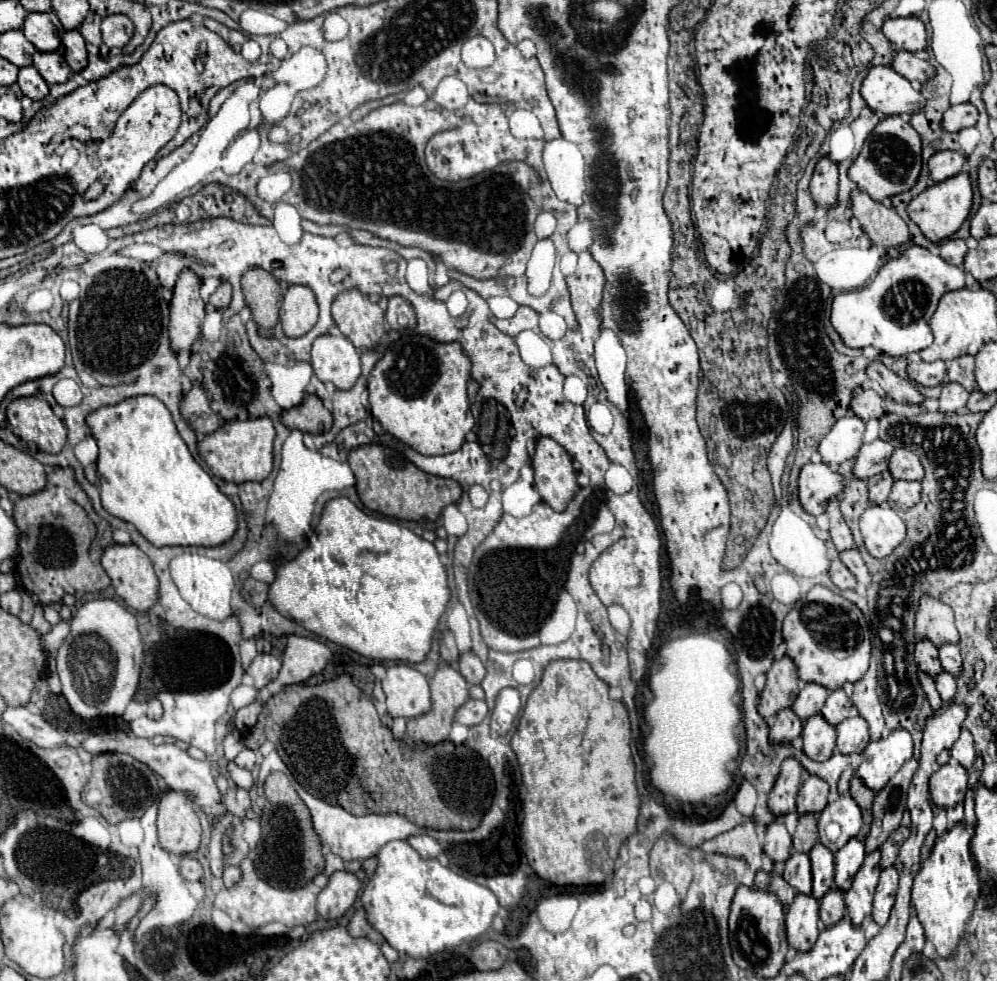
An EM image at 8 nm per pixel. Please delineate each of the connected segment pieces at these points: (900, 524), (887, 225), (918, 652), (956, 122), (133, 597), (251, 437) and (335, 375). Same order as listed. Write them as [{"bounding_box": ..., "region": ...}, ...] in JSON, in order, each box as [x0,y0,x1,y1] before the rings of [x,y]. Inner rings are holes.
[{"bounding_box":[860,505,906,559],"region":[[[870,505],[860,517],[860,533],[868,553],[884,559],[904,541],[906,525],[888,505]]]},{"bounding_box":[850,189,908,247],"region":[[[854,189],[850,193],[850,201],[852,215],[858,219],[860,227],[868,233],[874,245],[898,247],[908,241],[908,225],[896,213],[896,209],[892,209],[892,205],[874,201],[860,189]]]},{"bounding_box":[914,641,942,677],"region":[[[916,641],[916,649],[914,649],[914,657],[916,663],[922,671],[926,671],[930,677],[934,677],[936,673],[942,671],[942,665],[938,661],[938,649],[936,645],[932,645],[932,641]]]},{"bounding_box":[942,103,978,133],"region":[[[962,103],[962,105],[954,105],[950,107],[944,117],[942,117],[942,129],[950,131],[950,133],[958,133],[960,129],[972,127],[978,121],[978,111],[974,105],[970,103]]]},{"bounding_box":[100,543,158,611],"region":[[[114,543],[114,545],[106,547],[100,557],[100,565],[108,573],[114,591],[126,601],[128,607],[132,607],[136,611],[148,611],[154,605],[154,601],[158,599],[158,579],[154,575],[154,567],[152,567],[150,559],[146,557],[146,553],[142,553],[138,549],[138,545]]]},{"bounding_box":[198,417,274,483],"region":[[[268,417],[246,419],[246,421],[226,421],[216,433],[206,435],[198,441],[198,455],[210,467],[210,471],[230,483],[262,481],[272,471],[272,443],[274,427]]]},{"bounding_box":[312,335,360,389],"region":[[[320,335],[312,345],[312,369],[322,383],[350,389],[360,375],[358,349],[344,335]]]}]

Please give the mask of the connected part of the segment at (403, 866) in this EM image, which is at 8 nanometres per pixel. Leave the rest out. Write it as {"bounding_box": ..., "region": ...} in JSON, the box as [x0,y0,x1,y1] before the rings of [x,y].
{"bounding_box":[360,841,500,959],"region":[[[390,841],[386,847],[382,847],[382,851],[378,853],[378,867],[366,883],[360,901],[366,911],[368,923],[378,933],[382,933],[382,937],[396,951],[414,959],[430,957],[444,949],[452,949],[466,941],[474,941],[492,925],[492,919],[500,909],[496,895],[488,887],[454,873],[450,867],[444,867],[438,859],[422,859],[406,841]]]}

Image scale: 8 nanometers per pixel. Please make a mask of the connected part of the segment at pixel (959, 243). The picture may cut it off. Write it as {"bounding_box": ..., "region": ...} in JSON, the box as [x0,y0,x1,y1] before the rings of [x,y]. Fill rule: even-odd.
{"bounding_box":[940,239,968,265],"region":[[[948,239],[940,245],[940,257],[944,257],[944,261],[948,261],[952,265],[962,265],[966,249],[968,247],[962,239]]]}

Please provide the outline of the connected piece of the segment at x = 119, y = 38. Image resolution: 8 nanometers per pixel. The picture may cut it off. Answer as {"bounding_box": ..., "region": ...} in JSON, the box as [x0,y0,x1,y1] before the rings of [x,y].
{"bounding_box":[102,13,134,47],"region":[[[112,13],[102,21],[102,39],[108,47],[122,47],[130,41],[134,31],[132,21],[122,13]]]}

